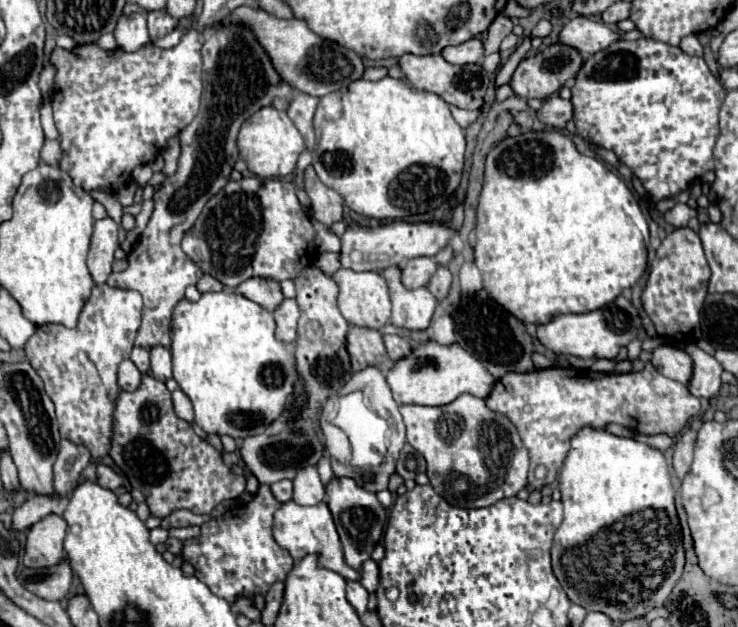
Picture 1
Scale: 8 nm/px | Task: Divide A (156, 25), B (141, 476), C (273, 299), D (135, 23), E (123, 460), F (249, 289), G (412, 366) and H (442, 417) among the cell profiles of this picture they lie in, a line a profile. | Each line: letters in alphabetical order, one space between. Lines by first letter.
A
B E
C F
D
G
H

